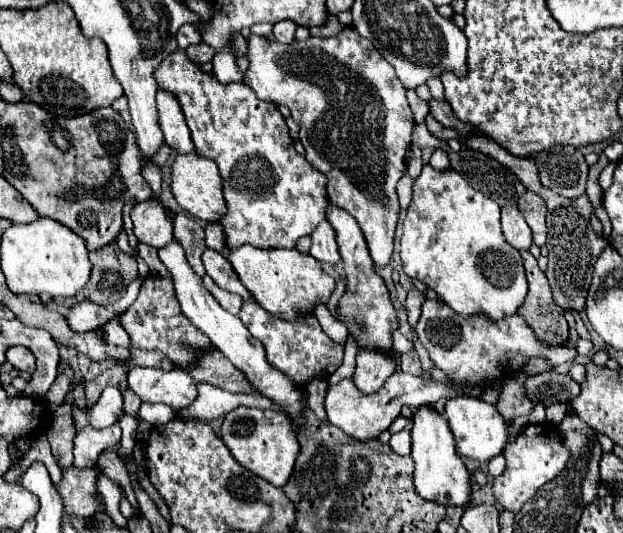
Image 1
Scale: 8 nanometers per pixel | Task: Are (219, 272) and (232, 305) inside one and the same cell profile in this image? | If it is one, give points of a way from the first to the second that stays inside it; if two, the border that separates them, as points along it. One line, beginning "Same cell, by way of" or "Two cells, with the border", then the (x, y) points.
Two cells, with the border (205, 275), (208, 275), (210, 278), (212, 278), (212, 280), (220, 288), (223, 288), (228, 292), (238, 294), (238, 296), (242, 299), (243, 303)

